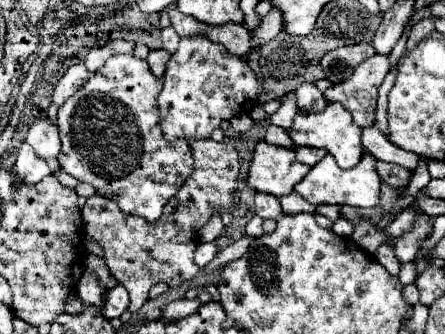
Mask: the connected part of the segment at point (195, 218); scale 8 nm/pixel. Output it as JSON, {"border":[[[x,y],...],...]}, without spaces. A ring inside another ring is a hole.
{"border":[[[208,138],[192,144],[192,156],[194,172],[184,182],[180,192],[168,200],[156,222],[130,218],[130,214],[124,214],[112,198],[104,198],[100,194],[90,196],[82,208],[86,234],[102,244],[108,268],[130,292],[130,312],[136,312],[148,300],[148,290],[154,284],[166,282],[168,286],[180,286],[186,282],[186,266],[196,266],[194,250],[200,238],[198,230],[214,214],[222,214],[226,210],[234,212],[238,208],[238,150],[226,142],[214,142]]]}

